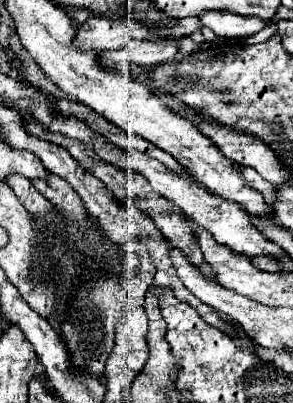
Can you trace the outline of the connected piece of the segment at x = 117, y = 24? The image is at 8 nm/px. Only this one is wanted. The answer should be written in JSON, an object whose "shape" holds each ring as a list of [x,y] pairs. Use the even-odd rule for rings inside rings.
{"shape":[[[89,17],[85,23],[77,27],[73,47],[79,51],[105,51],[105,49],[121,49],[131,39],[149,39],[155,41],[165,31],[145,31],[141,23],[133,23],[133,19],[113,21],[105,17]]]}

